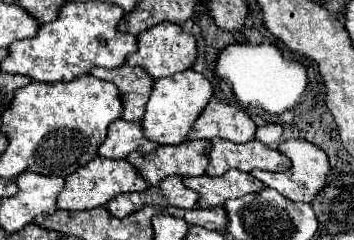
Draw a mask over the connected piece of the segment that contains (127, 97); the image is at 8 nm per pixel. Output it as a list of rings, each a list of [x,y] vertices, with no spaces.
[[[120,66],[120,68],[96,68],[90,70],[92,76],[100,80],[114,82],[120,90],[122,102],[124,102],[124,112],[122,118],[130,122],[140,122],[146,112],[146,102],[152,94],[154,88],[154,78],[140,66]]]

